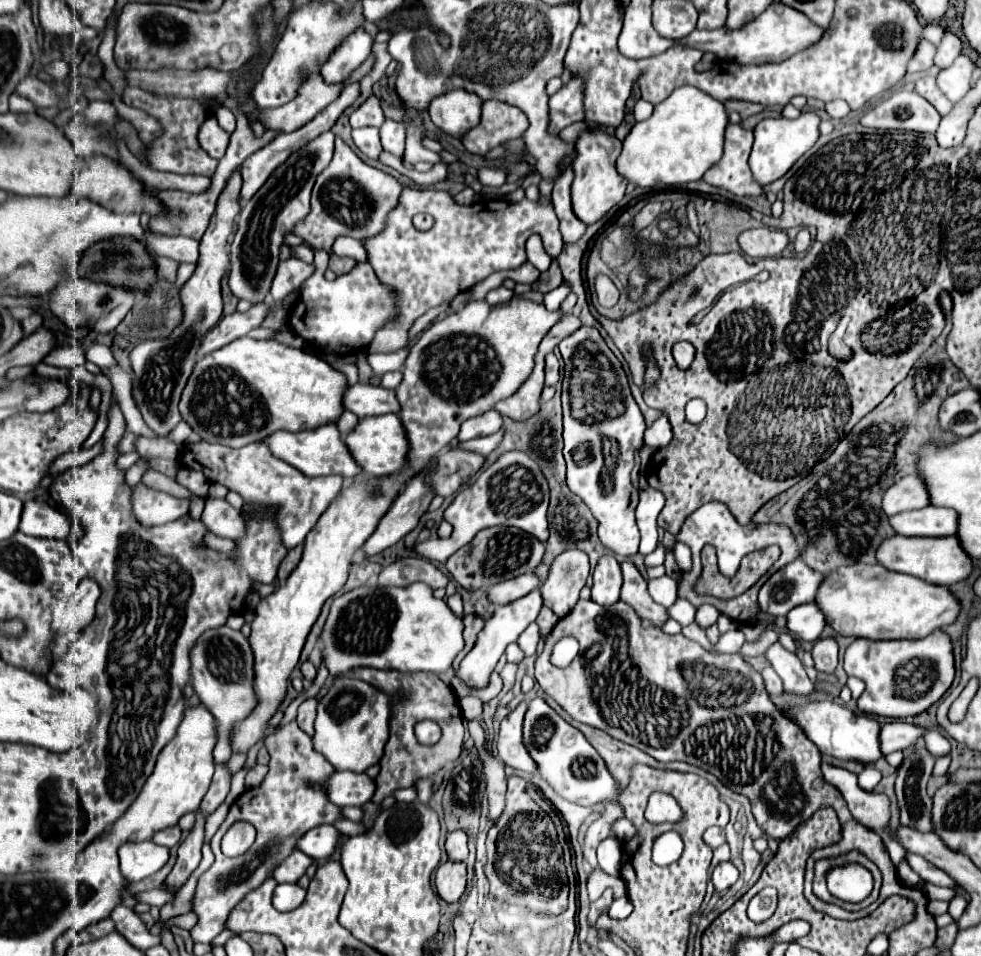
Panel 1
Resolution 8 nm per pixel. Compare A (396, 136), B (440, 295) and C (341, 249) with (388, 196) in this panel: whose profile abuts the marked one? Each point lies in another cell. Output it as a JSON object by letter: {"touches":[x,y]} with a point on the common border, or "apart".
{"A":"apart","B":{"touches":[386,216]},"C":{"touches":[344,235]}}

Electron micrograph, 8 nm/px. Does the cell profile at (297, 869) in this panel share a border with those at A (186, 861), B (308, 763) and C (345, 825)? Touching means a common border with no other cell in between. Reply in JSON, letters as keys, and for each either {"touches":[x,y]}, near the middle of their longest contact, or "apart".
{"A":"apart","B":{"touches":[282,862]},"C":"apart"}

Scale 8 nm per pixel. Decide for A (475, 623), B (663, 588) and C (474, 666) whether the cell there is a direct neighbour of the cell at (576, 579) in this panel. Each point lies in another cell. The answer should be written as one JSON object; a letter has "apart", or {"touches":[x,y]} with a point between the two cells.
{"A":"apart","B":"apart","C":{"touches":[541,596]}}

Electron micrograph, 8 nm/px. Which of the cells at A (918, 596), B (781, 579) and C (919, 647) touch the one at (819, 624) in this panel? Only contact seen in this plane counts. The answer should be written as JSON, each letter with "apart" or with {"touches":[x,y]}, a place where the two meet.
{"A":{"touches":[822,612]},"B":{"touches":[798,605]},"C":"apart"}

